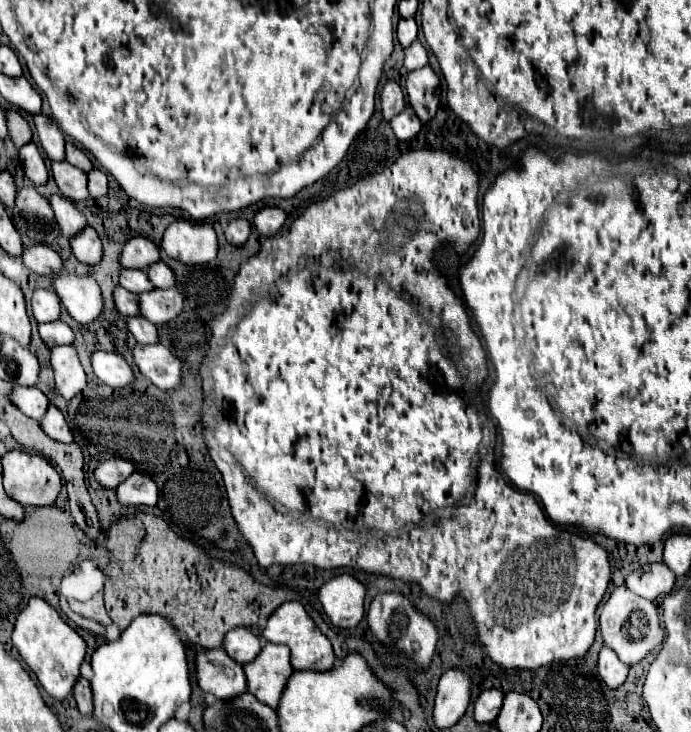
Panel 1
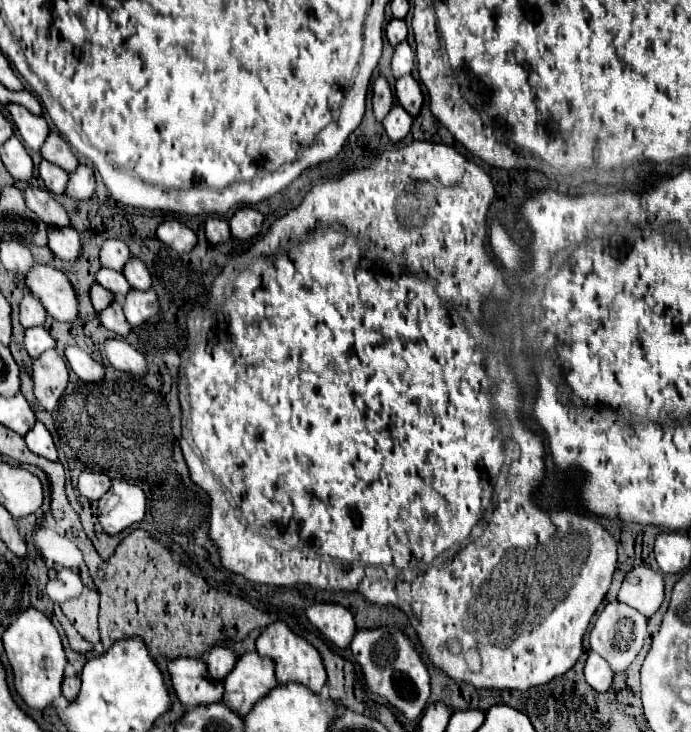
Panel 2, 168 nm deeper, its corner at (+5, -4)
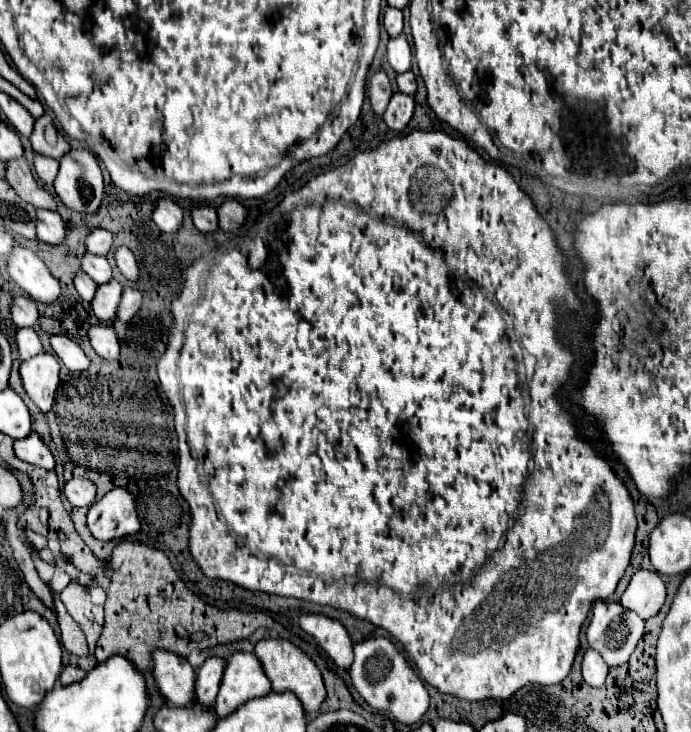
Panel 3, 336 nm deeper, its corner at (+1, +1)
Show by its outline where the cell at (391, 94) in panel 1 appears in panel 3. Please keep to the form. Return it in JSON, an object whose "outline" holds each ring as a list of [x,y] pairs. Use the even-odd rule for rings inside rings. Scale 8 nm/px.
{"outline":[[[378,71],[370,77],[368,81],[368,97],[370,97],[370,103],[372,103],[372,109],[376,115],[382,115],[390,103],[390,97],[392,97],[392,85],[390,85],[390,79],[384,71]]]}

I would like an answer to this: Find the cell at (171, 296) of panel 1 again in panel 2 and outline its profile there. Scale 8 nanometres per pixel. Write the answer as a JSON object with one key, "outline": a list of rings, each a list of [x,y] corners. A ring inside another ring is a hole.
{"outline":[[[130,290],[124,296],[124,316],[132,328],[142,326],[150,316],[158,312],[158,298],[154,290]]]}

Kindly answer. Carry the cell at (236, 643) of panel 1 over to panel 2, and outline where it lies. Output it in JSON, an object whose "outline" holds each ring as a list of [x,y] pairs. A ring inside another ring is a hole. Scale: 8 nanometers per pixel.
{"outline":[[[214,646],[210,652],[208,652],[208,658],[206,658],[206,668],[208,668],[208,674],[212,680],[224,680],[226,674],[234,668],[236,664],[236,656],[230,648],[224,648],[224,646]]]}

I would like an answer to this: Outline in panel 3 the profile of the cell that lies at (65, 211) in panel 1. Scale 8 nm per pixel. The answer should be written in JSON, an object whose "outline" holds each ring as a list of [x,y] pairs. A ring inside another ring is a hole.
{"outline":[[[16,159],[16,161],[10,161],[8,163],[8,169],[6,169],[6,179],[8,183],[16,189],[16,193],[32,203],[36,209],[52,209],[56,211],[56,201],[54,201],[54,195],[44,189],[42,185],[36,183],[34,175],[32,175],[32,169],[30,165],[26,163],[26,159]]]}

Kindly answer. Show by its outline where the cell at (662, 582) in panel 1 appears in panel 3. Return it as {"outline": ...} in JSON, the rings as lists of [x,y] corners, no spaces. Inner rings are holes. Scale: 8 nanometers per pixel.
{"outline":[[[640,569],[632,575],[628,589],[622,593],[620,603],[636,611],[642,619],[654,617],[666,601],[666,585],[656,571]]]}

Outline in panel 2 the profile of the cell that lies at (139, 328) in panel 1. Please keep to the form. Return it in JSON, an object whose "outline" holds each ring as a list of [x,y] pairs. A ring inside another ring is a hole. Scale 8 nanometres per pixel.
{"outline":[[[118,296],[112,300],[112,304],[108,308],[98,312],[98,318],[100,318],[100,324],[104,328],[108,328],[110,332],[114,332],[118,336],[130,334],[130,326],[126,324],[126,318],[122,314],[122,302],[120,302]]]}

